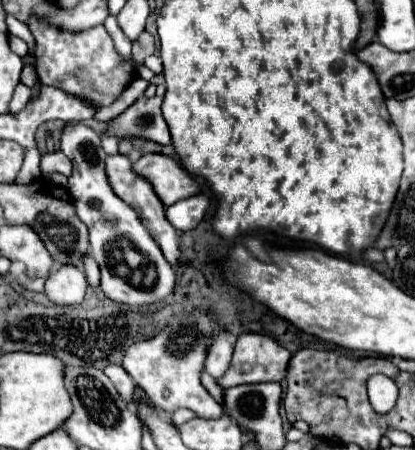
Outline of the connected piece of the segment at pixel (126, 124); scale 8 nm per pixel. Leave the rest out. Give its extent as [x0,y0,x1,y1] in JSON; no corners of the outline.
[107,97,171,145]

